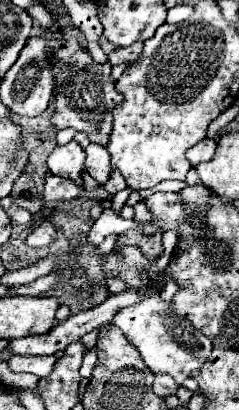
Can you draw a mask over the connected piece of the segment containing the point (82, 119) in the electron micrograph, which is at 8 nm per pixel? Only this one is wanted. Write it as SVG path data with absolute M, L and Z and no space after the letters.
M51 32L45 40L51 48L51 66L55 72L55 112L51 124L55 130L75 128L77 132L85 132L93 144L107 146L107 136L111 134L111 108L123 100L111 78L111 64L97 64L91 54L79 46L77 36Z

